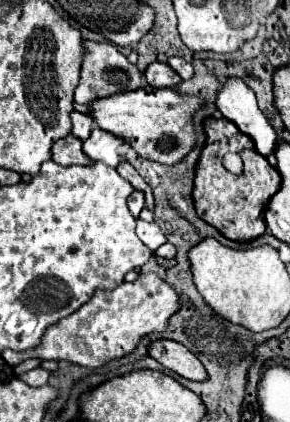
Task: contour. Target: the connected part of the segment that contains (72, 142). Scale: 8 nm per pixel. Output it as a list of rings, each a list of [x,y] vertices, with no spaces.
[[[67,135],[53,145],[53,161],[59,165],[91,165],[93,161],[83,153],[81,141],[75,135]]]

